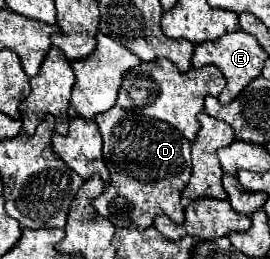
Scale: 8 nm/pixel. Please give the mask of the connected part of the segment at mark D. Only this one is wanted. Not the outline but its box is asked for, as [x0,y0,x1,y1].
[93,105,191,229]

